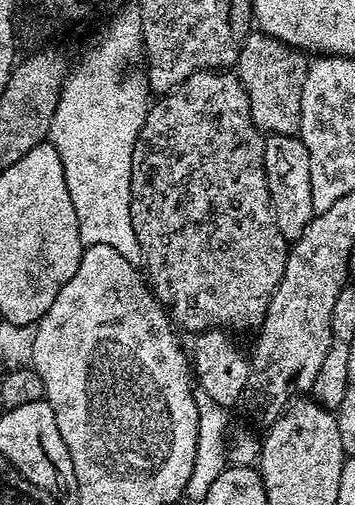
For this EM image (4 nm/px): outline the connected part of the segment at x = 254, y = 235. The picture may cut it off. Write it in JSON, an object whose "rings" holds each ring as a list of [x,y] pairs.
{"rings":[[[209,70],[195,72],[170,92],[163,93],[160,100],[149,107],[146,122],[134,142],[132,169],[130,170],[130,222],[134,226],[134,238],[138,238],[138,246],[142,246],[144,262],[143,271],[147,283],[155,297],[164,305],[173,325],[185,328],[191,334],[208,331],[209,328],[227,330],[229,333],[248,332],[259,329],[266,318],[266,310],[270,306],[270,298],[274,290],[278,290],[278,282],[282,282],[286,270],[289,241],[284,239],[282,230],[274,222],[270,190],[266,182],[264,169],[264,141],[260,129],[254,126],[250,118],[250,102],[246,98],[246,90],[240,85],[240,78],[232,70]]]}

